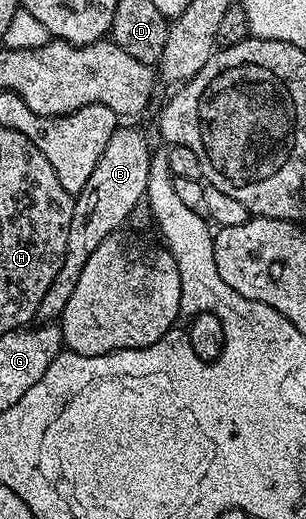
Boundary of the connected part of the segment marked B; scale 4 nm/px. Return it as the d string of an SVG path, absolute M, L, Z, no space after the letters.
M117 127L110 142L106 142L106 150L102 150L102 158L98 158L98 166L94 166L94 174L90 174L90 182L75 193L68 253L62 262L62 270L58 270L58 278L54 278L50 290L46 290L46 298L42 298L40 303L38 316L41 321L52 322L59 317L66 302L70 302L70 294L74 294L74 286L78 286L78 274L82 274L86 258L102 246L107 236L120 230L124 223L129 223L133 210L145 199L153 163L147 138L136 128Z

